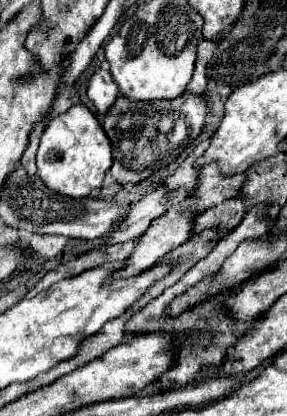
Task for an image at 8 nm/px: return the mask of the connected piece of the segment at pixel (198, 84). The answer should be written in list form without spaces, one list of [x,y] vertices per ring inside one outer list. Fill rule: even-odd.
[[[196,64],[192,80],[186,86],[186,92],[188,94],[202,94],[204,90],[206,90],[206,68],[202,64]]]

